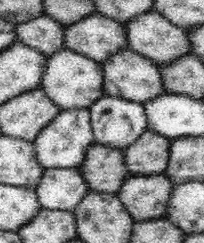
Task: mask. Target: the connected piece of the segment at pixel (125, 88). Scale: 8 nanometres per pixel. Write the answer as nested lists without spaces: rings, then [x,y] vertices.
[[[119,50],[100,64],[103,90],[109,96],[143,103],[157,95],[169,93],[161,82],[159,67],[133,50]]]

